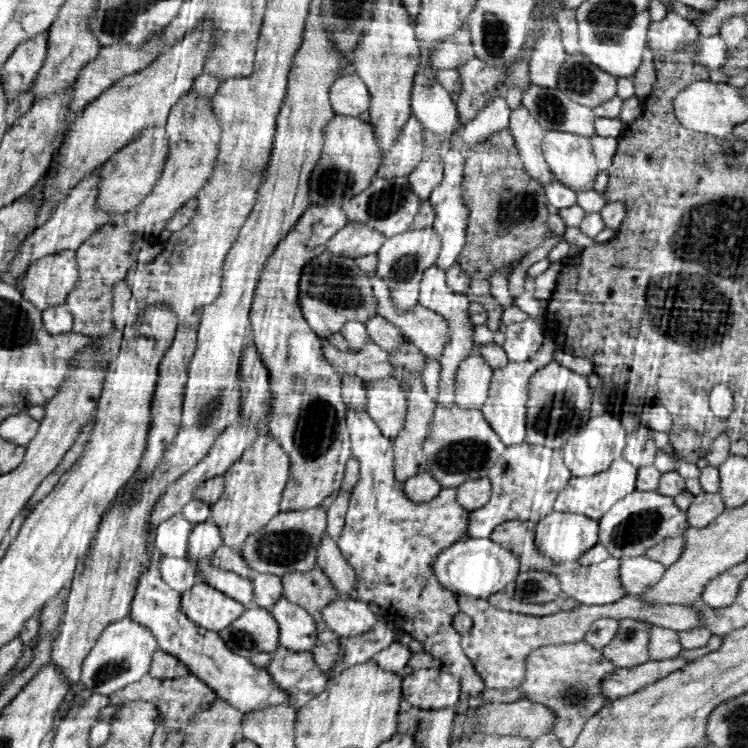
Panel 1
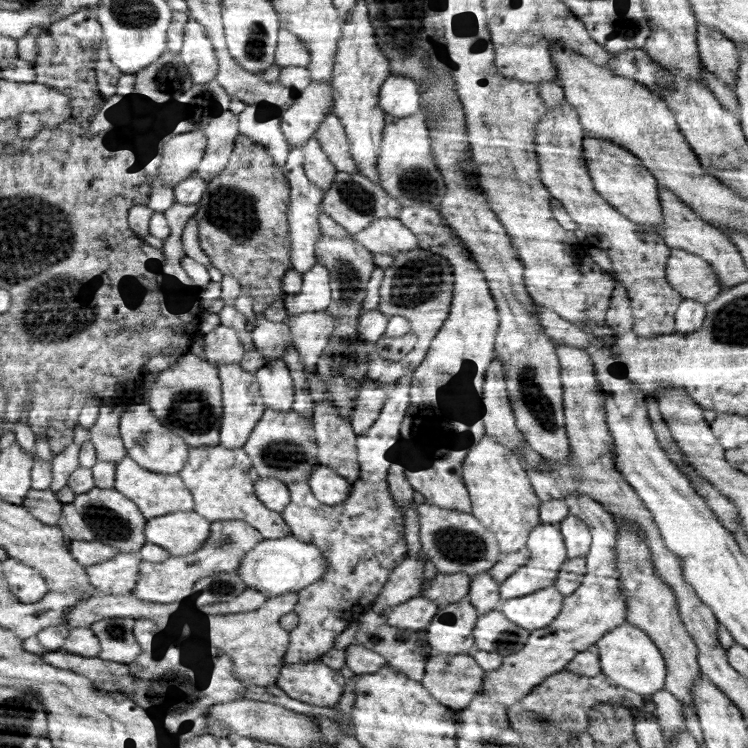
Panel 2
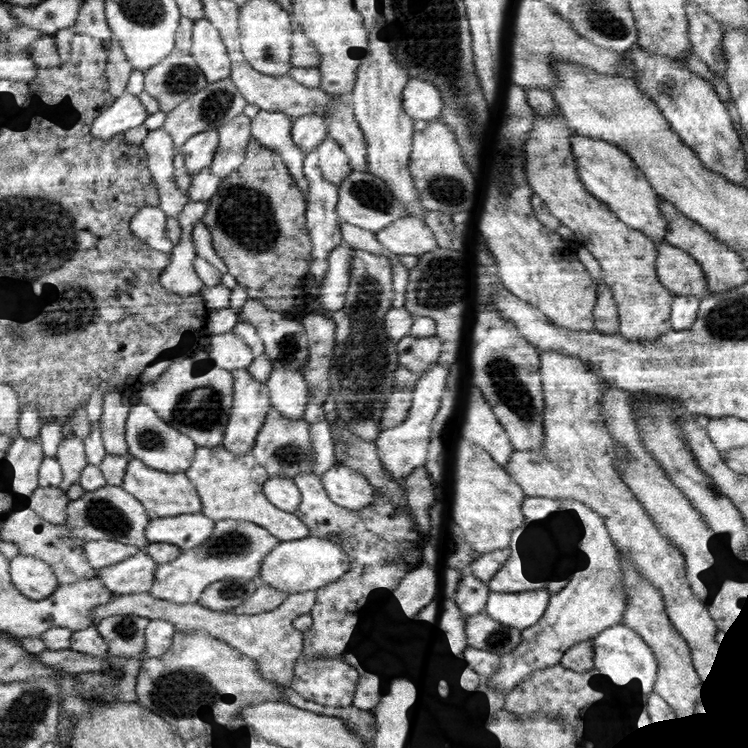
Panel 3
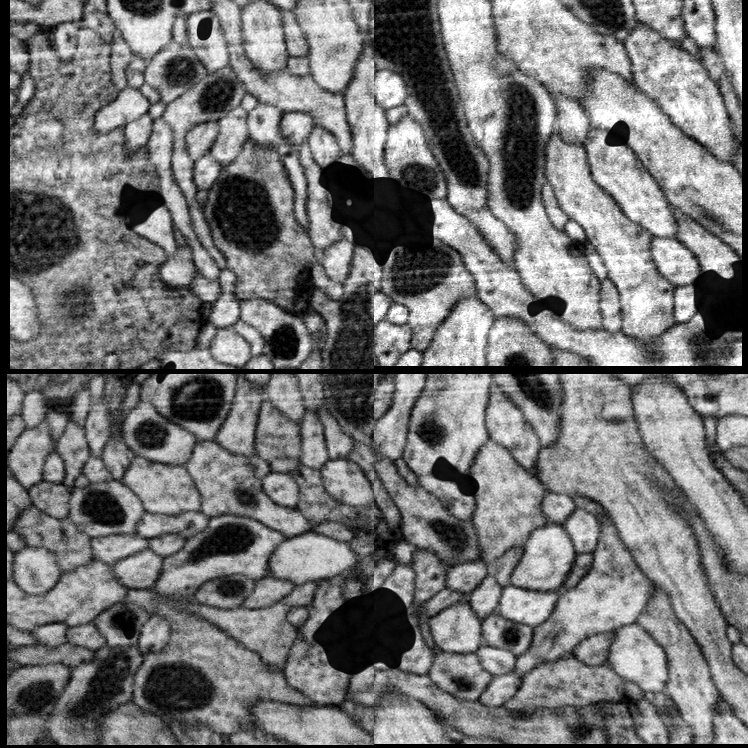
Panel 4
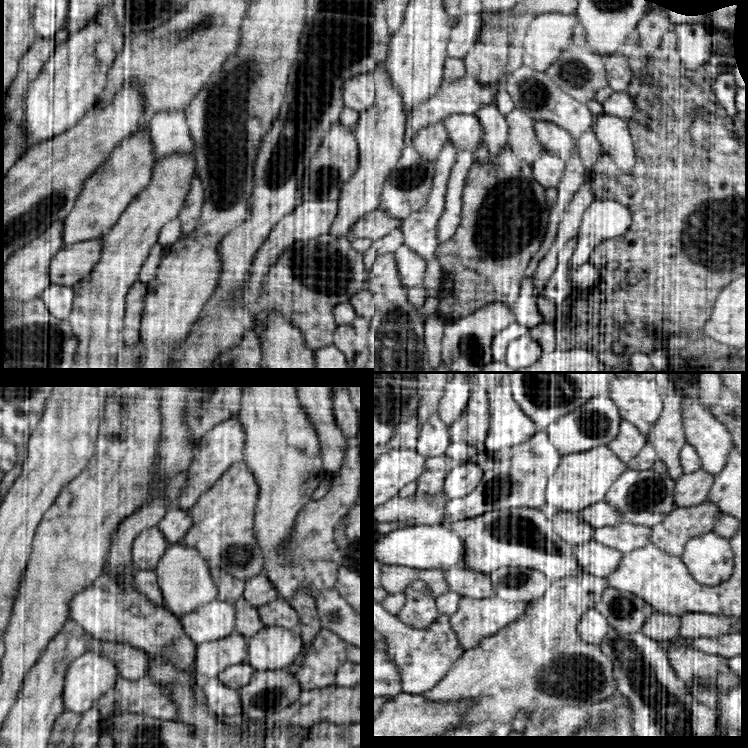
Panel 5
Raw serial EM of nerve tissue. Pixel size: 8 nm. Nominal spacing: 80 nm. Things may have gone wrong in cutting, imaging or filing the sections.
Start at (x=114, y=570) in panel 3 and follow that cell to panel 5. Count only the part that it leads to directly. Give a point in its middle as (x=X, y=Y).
(x=595, y=559)

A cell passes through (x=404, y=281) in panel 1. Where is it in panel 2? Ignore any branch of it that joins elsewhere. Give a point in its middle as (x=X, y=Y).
(x=343, y=367)

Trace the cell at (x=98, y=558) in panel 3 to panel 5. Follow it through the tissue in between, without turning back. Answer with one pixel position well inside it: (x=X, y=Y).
(x=624, y=538)

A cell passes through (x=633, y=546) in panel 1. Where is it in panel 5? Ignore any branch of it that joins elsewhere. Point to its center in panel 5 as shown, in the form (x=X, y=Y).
(x=644, y=498)

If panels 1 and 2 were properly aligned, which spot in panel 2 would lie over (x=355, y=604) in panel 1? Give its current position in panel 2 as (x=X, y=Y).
(x=392, y=604)

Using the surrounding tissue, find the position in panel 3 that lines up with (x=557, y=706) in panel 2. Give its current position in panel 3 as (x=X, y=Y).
(x=548, y=705)

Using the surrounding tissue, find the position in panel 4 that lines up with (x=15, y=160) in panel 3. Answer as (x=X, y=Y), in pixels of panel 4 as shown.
(x=18, y=154)

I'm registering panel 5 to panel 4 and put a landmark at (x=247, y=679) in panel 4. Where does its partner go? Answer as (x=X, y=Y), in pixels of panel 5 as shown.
(x=498, y=670)

